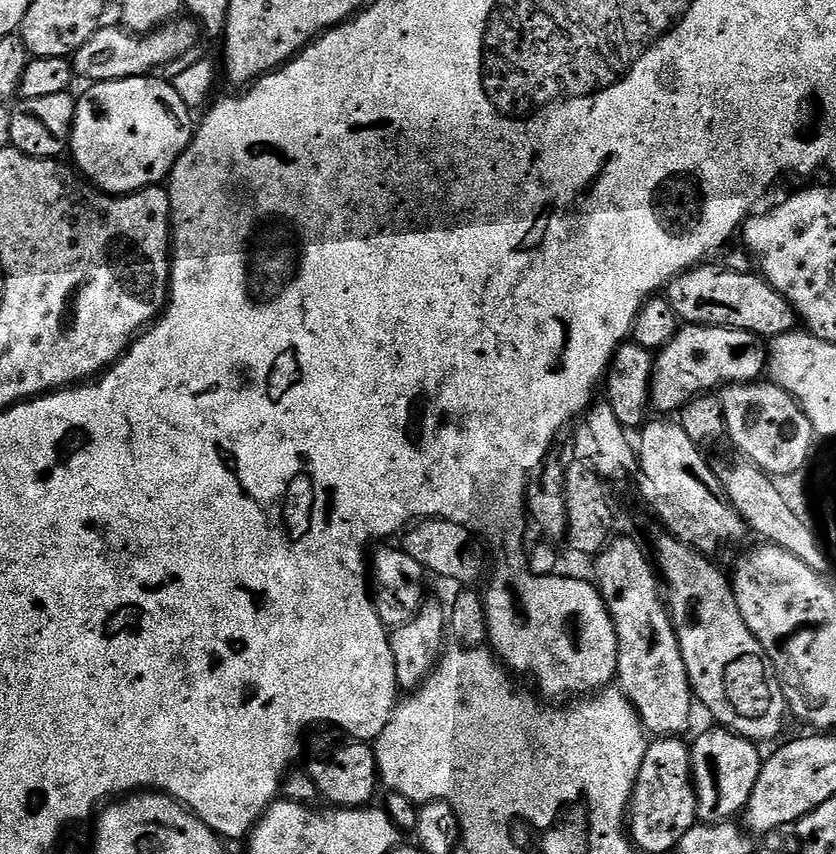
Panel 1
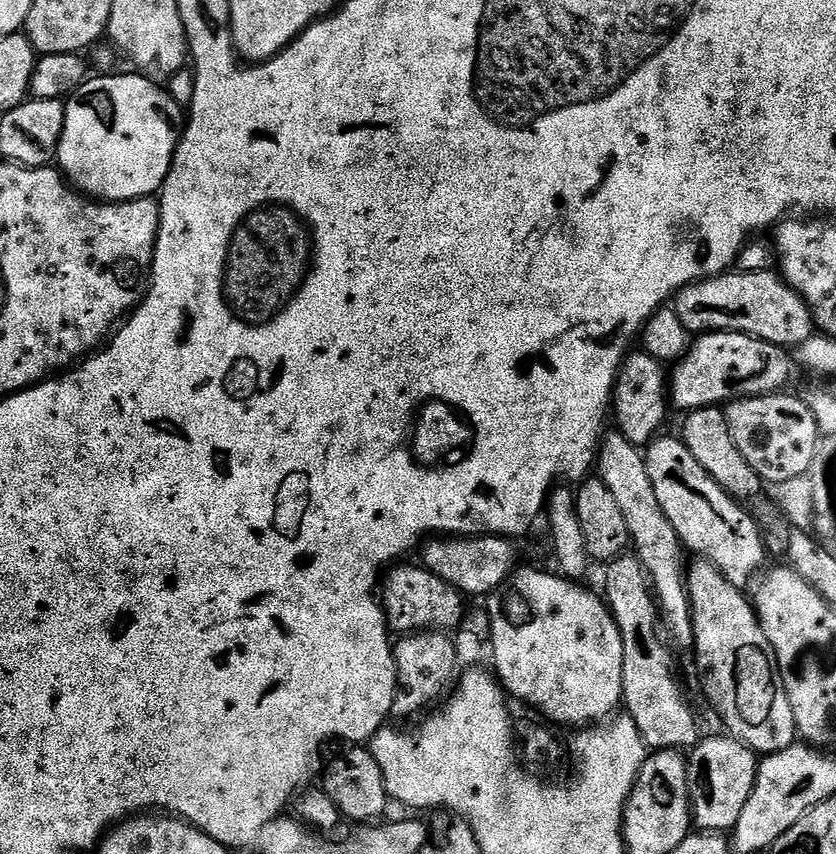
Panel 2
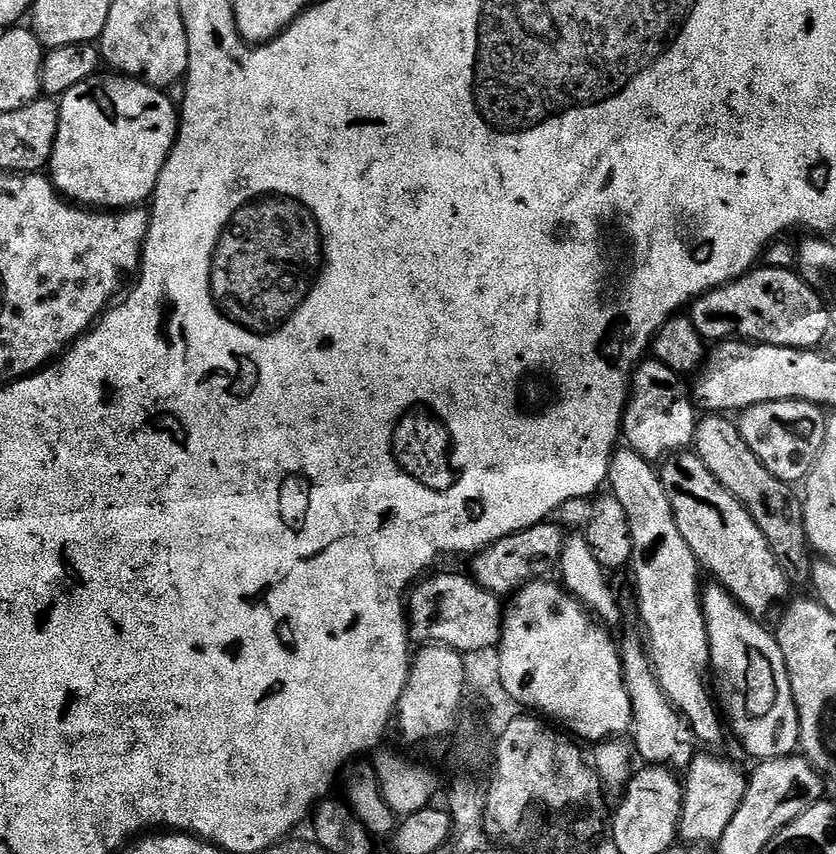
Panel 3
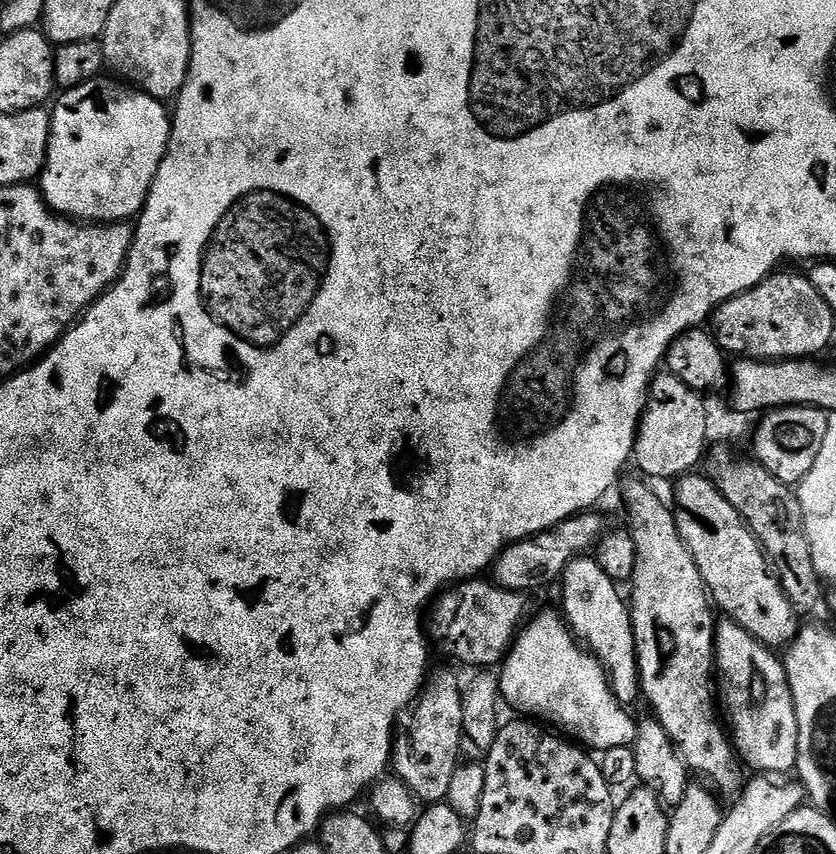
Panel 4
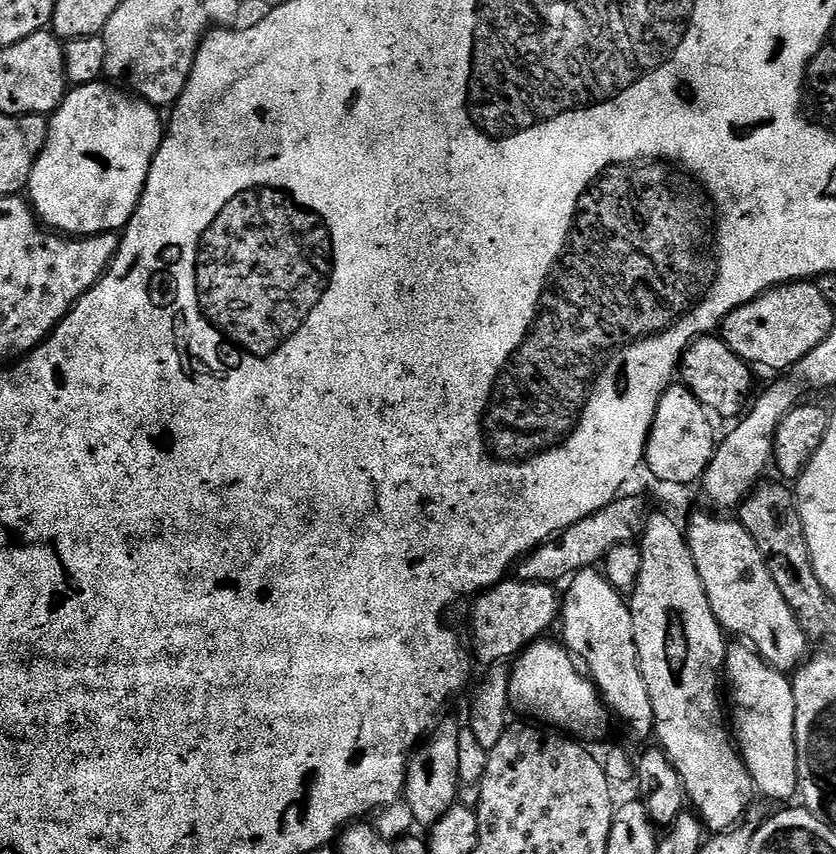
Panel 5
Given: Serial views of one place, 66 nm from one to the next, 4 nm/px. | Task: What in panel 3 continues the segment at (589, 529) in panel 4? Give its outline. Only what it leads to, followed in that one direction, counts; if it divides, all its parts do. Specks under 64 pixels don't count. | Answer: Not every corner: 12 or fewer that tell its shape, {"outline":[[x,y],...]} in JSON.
{"outline":[[535,524],[477,552],[472,579],[508,598],[557,571],[566,532]]}

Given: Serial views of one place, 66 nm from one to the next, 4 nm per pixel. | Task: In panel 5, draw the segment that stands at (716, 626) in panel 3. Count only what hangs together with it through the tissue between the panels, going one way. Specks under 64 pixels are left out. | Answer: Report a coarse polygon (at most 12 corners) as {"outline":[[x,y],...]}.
{"outline":[[756,649],[724,660],[730,728],[755,791],[798,792],[792,681]]}

